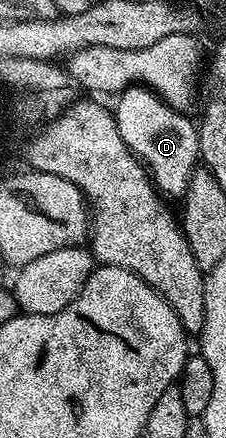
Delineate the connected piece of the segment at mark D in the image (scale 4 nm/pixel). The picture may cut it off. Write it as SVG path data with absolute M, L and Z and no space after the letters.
M138 85L128 86L116 95L113 119L117 122L119 134L123 136L123 144L127 144L133 155L145 165L146 170L153 177L153 184L161 191L162 195L170 199L180 199L187 192L189 181L193 173L199 168L201 157L201 135L196 121L193 122L188 117L188 113L171 108L165 101L149 87Z

